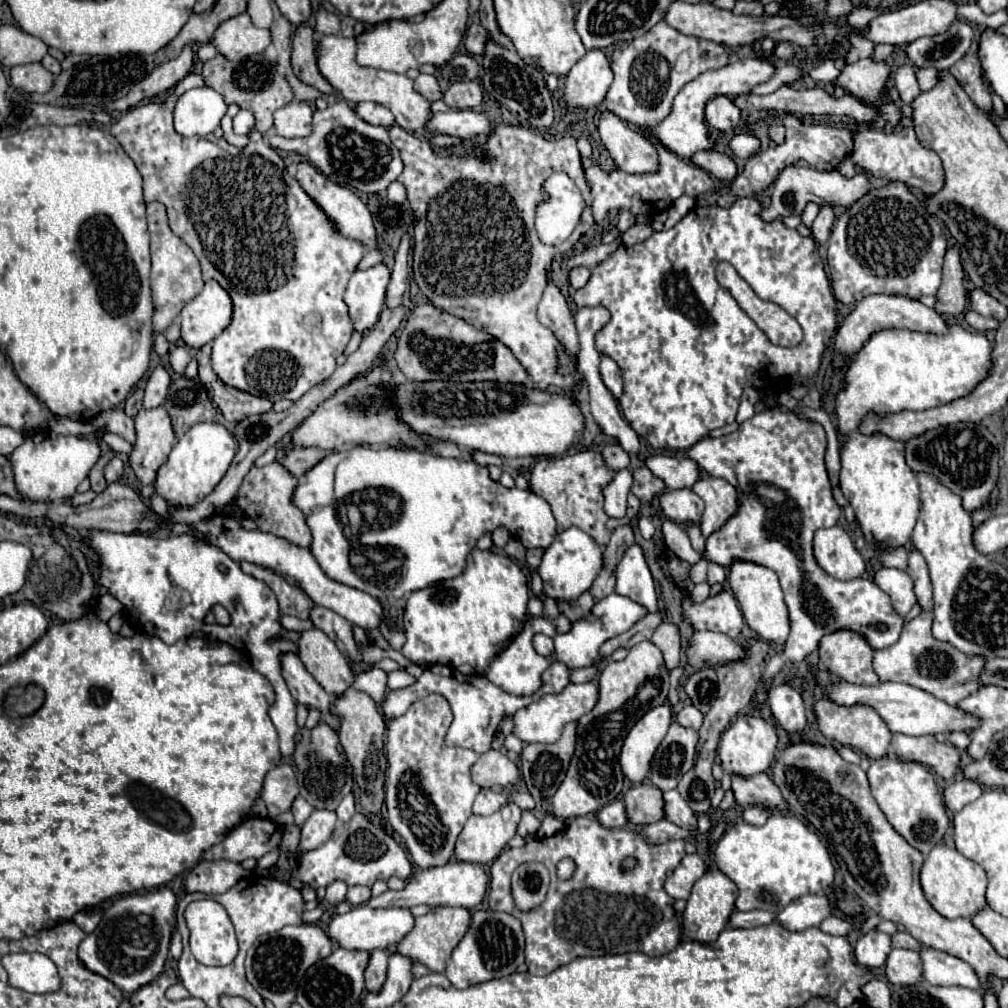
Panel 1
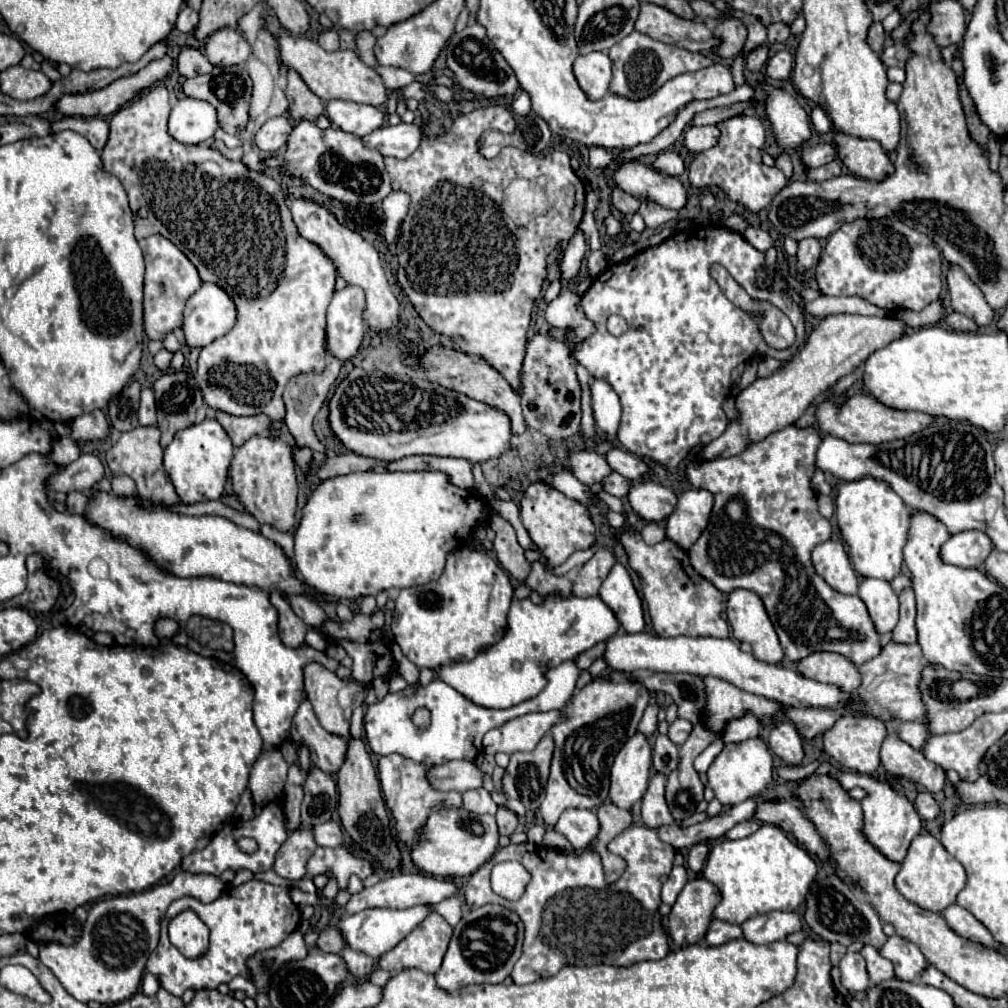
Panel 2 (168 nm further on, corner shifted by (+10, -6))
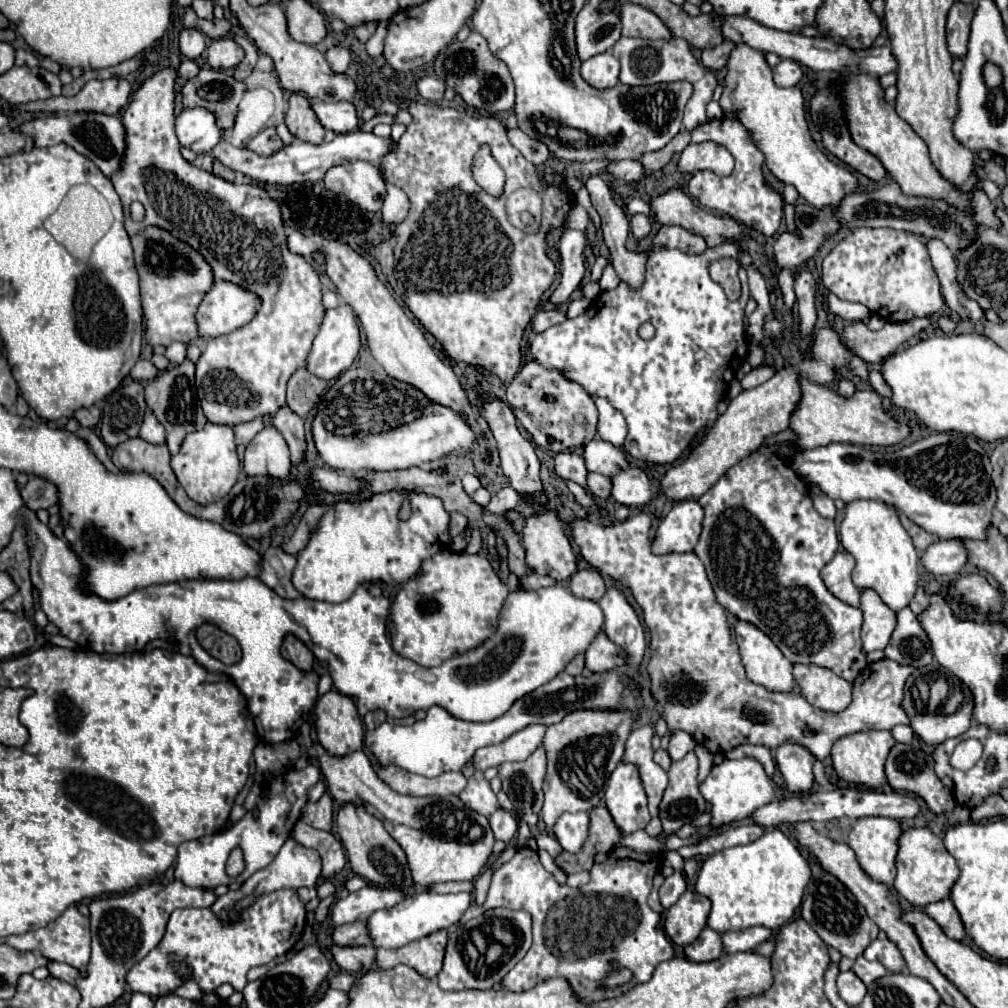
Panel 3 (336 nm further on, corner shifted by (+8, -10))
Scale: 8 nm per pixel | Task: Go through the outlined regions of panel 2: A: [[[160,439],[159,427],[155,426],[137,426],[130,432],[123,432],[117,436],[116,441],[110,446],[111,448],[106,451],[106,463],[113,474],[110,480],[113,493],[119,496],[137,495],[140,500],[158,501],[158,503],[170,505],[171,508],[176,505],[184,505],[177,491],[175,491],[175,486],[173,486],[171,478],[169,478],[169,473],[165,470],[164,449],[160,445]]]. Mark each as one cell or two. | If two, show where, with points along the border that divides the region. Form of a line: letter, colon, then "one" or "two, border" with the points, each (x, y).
A: two, border (113, 474), (125, 473), (128, 475), (134, 482), (137, 494)

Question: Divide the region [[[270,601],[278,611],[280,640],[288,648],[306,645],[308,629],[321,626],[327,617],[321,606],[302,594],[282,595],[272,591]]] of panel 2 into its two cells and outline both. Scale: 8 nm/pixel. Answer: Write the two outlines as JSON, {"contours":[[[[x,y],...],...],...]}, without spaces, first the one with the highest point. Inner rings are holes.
{"contours":[[[[272,591],[270,601],[278,611],[278,634],[281,642],[288,648],[299,648],[306,645],[309,627],[303,623],[303,620],[299,619],[299,616],[295,615],[284,595],[278,593],[278,591]]],[[[284,595],[284,598],[307,627],[319,627],[325,622],[327,617],[325,610],[315,602],[310,602],[304,595]]]]}

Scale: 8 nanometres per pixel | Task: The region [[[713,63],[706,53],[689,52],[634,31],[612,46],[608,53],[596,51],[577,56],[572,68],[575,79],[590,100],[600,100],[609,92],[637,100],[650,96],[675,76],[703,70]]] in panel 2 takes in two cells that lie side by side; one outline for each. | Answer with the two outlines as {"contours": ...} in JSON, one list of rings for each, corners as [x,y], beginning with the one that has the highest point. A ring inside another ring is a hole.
{"contours":[[[[637,31],[631,32],[612,46],[608,51],[608,56],[612,61],[610,92],[618,96],[626,96],[627,99],[632,100],[650,96],[675,76],[697,72],[710,67],[714,63],[706,53],[689,52],[685,48],[659,42],[659,40],[654,40],[647,34]]],[[[596,51],[579,55],[572,68],[575,79],[590,100],[608,95],[612,80],[612,61],[608,53]]]]}

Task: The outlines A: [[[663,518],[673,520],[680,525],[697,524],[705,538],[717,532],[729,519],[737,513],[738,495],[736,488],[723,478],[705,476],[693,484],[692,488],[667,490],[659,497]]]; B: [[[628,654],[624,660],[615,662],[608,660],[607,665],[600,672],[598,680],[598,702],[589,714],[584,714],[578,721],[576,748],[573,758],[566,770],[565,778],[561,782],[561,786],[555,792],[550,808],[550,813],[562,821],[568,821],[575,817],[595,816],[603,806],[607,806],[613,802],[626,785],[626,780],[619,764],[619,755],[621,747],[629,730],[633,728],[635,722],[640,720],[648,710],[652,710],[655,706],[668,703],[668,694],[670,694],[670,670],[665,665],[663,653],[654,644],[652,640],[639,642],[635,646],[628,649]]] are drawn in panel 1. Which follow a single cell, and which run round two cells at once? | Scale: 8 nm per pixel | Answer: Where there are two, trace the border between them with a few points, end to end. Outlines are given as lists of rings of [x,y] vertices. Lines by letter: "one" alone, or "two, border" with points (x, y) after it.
A: two, border (692, 488), (703, 503), (703, 510), (698, 525)
B: one

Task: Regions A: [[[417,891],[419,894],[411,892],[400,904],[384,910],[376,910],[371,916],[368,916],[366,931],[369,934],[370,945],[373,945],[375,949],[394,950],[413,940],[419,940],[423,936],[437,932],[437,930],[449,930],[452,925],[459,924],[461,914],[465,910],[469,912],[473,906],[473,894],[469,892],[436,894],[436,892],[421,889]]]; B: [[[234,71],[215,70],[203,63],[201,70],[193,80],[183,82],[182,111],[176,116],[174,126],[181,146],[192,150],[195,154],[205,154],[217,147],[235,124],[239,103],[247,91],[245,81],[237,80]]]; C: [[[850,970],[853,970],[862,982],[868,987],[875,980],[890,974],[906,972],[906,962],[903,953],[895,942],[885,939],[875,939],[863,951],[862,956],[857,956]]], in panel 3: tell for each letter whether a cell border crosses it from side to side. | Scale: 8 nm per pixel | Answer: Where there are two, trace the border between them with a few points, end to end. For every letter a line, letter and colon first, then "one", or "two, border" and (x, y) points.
A: one
B: two, border (183, 108), (206, 107), (214, 116), (216, 125), (224, 132)
C: two, border (863, 955), (869, 960), (878, 960), (890, 972)

